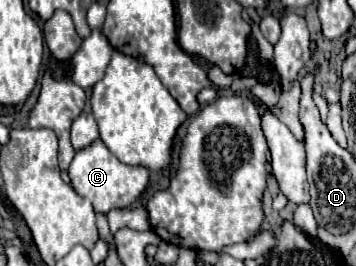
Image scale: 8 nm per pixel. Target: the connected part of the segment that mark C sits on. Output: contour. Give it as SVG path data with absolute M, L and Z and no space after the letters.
M100 139L94 141L90 147L76 151L68 173L70 173L74 191L80 197L88 199L96 213L104 213L104 215L112 209L124 209L128 205L134 205L144 193L150 179L150 173L146 167L130 167L120 163Z

